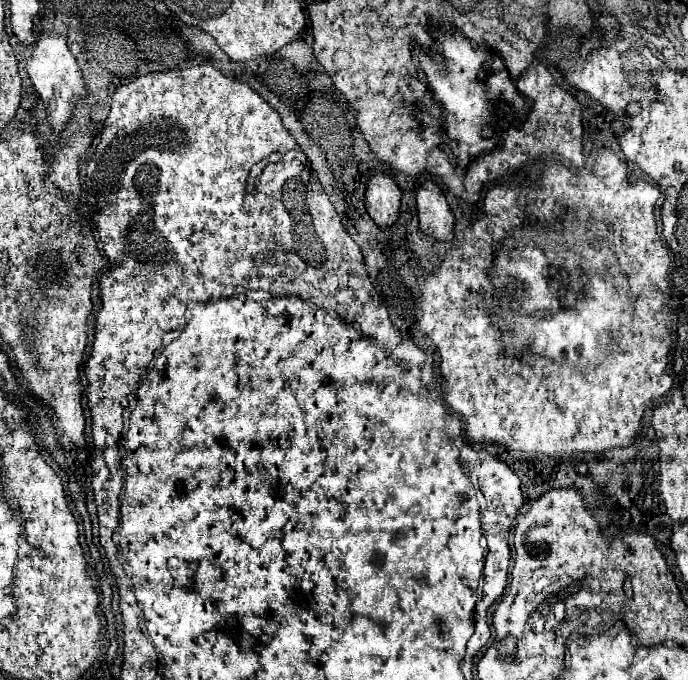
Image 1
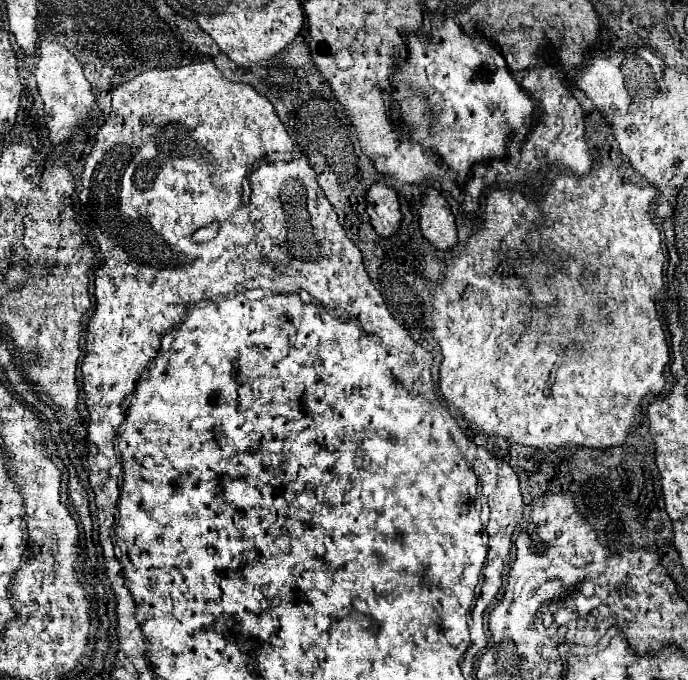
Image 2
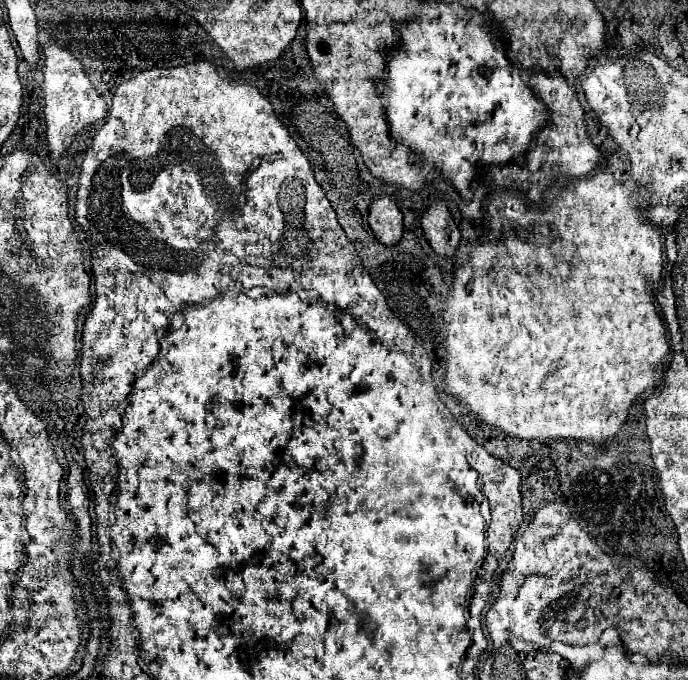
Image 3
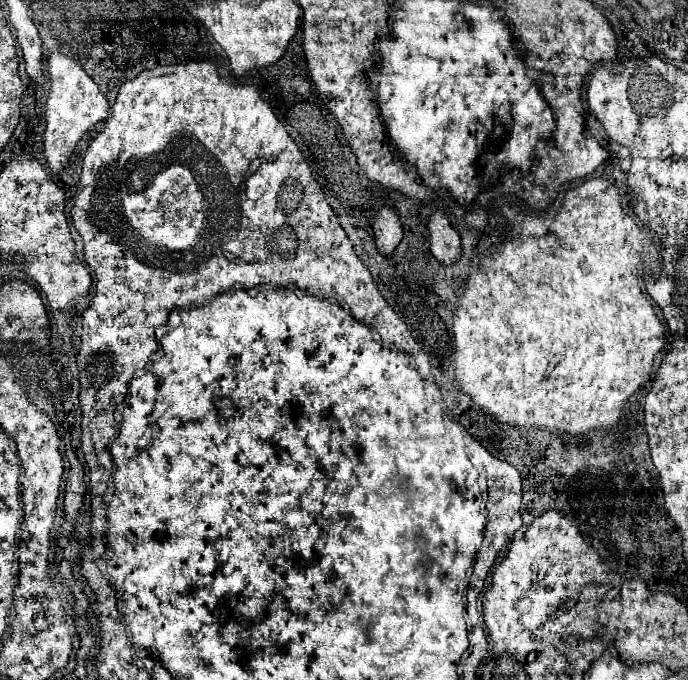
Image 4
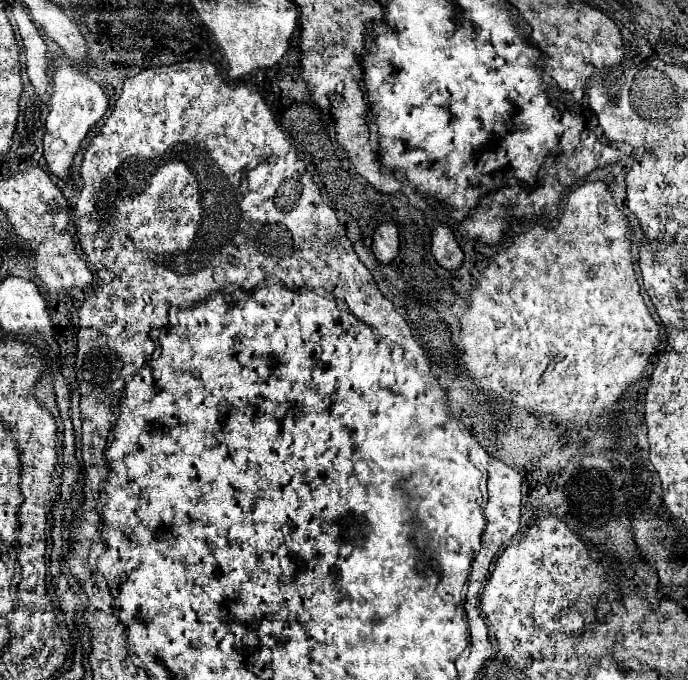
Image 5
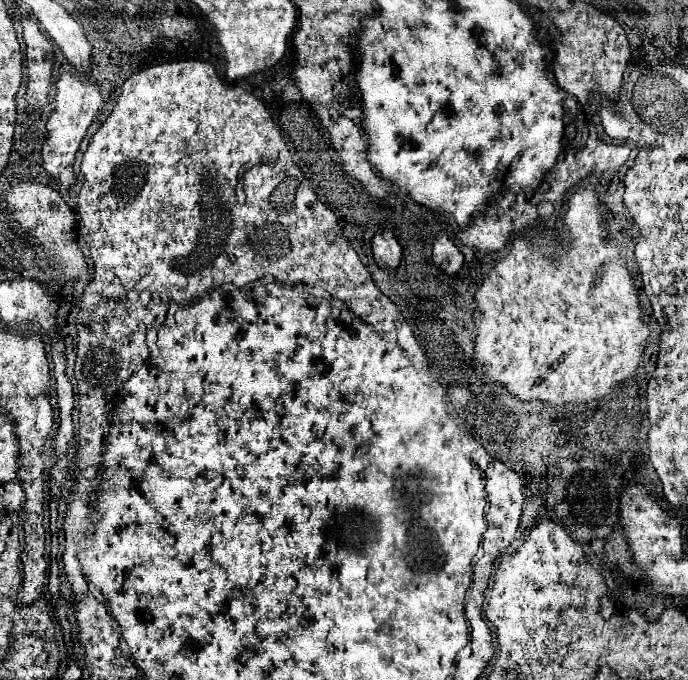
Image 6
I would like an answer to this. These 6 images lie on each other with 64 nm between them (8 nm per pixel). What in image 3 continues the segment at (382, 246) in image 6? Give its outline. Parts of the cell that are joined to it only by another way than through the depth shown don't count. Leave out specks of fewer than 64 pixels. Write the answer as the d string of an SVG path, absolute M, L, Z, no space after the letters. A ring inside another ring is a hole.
M388 196L374 200L368 222L370 222L370 228L376 236L376 240L382 242L384 246L394 246L400 242L400 238L402 238L402 212Z

